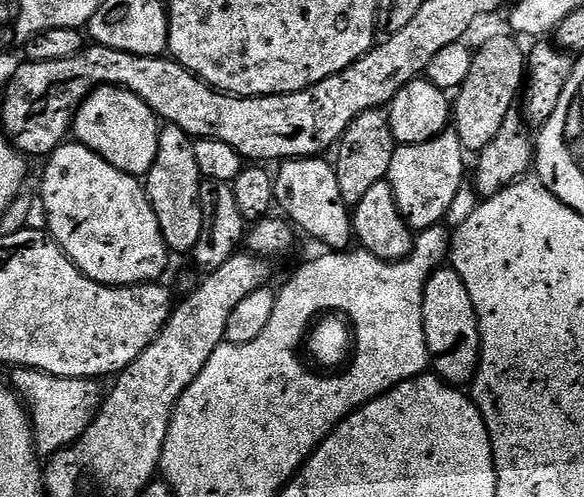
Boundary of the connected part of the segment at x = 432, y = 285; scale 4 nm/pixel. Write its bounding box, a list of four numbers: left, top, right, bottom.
[423,265,479,385]

